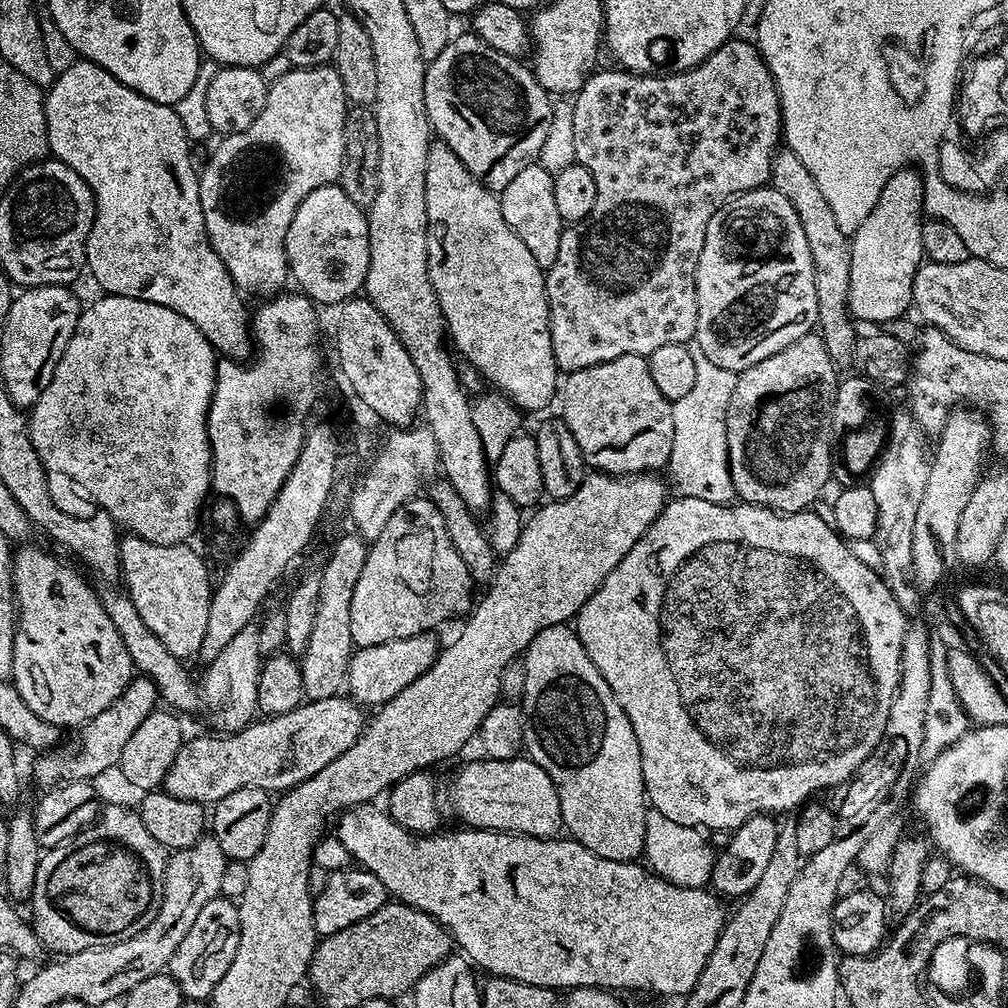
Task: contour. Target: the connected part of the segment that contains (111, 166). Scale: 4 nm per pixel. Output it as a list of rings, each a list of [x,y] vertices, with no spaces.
[[[76,58],[73,61],[73,64],[61,76],[59,73],[53,79],[47,89],[44,98],[44,113],[46,114],[49,153],[66,166],[70,166],[70,170],[77,172],[86,182],[86,186],[92,189],[92,197],[96,200],[96,217],[86,242],[87,271],[89,273],[92,271],[97,286],[104,288],[100,290],[103,290],[107,295],[129,296],[130,298],[138,298],[142,302],[154,302],[158,306],[166,306],[166,310],[174,310],[174,314],[182,314],[190,322],[194,322],[194,326],[198,326],[198,330],[202,330],[204,337],[212,343],[212,347],[216,349],[221,357],[241,362],[247,361],[254,352],[254,340],[250,335],[250,312],[249,309],[244,309],[243,298],[245,299],[245,297],[242,295],[241,289],[236,287],[222,262],[222,258],[218,258],[214,246],[210,246],[208,241],[206,222],[204,221],[202,202],[200,201],[198,168],[192,165],[192,160],[188,157],[190,139],[186,134],[186,130],[183,129],[182,122],[179,121],[175,107],[171,104],[154,102],[150,98],[130,90],[122,82],[118,82],[118,78],[114,78],[114,74],[102,70],[102,66],[98,66],[94,62],[83,58]]]

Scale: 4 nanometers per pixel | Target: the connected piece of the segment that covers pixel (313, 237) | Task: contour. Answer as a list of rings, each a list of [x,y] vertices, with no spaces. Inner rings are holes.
[[[339,183],[323,184],[318,190],[302,198],[302,206],[286,230],[286,254],[291,279],[295,287],[317,305],[333,304],[339,306],[353,299],[363,289],[366,270],[370,266],[370,238],[368,237],[368,218],[365,209],[359,208],[341,190]]]

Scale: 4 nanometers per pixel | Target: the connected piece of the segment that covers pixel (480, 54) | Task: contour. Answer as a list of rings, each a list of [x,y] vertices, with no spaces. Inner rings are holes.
[[[475,34],[467,35],[468,36],[457,35],[455,38],[449,40],[446,50],[442,50],[442,54],[438,54],[438,58],[434,58],[427,67],[425,67],[424,101],[426,102],[426,114],[428,115],[428,120],[432,123],[433,133],[438,137],[439,143],[450,146],[450,150],[454,150],[454,154],[458,154],[458,158],[467,166],[470,170],[470,174],[474,174],[476,180],[482,181],[491,192],[499,194],[503,192],[506,186],[510,186],[511,180],[513,180],[521,170],[526,170],[526,166],[530,166],[539,161],[542,145],[546,142],[546,134],[550,134],[550,122],[552,121],[554,100],[547,89],[543,88],[541,84],[536,81],[536,76],[532,73],[531,67],[529,67],[527,63],[521,62],[514,56],[498,54],[498,50],[494,50],[494,46],[482,42]]]

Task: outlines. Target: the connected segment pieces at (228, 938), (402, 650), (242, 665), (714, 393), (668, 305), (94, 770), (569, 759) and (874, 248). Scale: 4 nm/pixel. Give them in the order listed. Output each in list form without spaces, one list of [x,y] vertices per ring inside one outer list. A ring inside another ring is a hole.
[[[215,896],[194,918],[194,926],[182,938],[178,950],[170,958],[167,973],[178,982],[181,993],[192,1000],[207,1001],[212,992],[222,982],[226,970],[230,970],[230,962],[234,962],[234,954],[238,954],[240,945],[240,909],[237,901],[227,900],[224,896]]]
[[[431,631],[419,632],[408,640],[356,648],[348,667],[347,695],[361,706],[379,706],[390,702],[394,694],[402,694],[406,686],[413,684],[422,674],[426,674],[426,670],[430,670],[430,666],[434,666],[436,656],[442,650],[442,644],[432,636],[435,635]]]
[[[259,623],[248,624],[233,640],[222,649],[222,654],[214,658],[203,669],[204,684],[202,680],[202,704],[212,715],[212,720],[217,724],[219,731],[224,734],[241,732],[257,719],[258,709],[258,682],[260,681],[260,666],[262,657],[258,650]]]
[[[688,344],[694,358],[694,387],[672,406],[674,414],[674,450],[668,459],[667,471],[672,472],[677,497],[702,498],[702,502],[731,504],[737,499],[734,482],[728,465],[728,431],[726,410],[730,394],[734,394],[737,373],[716,365],[706,358],[702,346]]]
[[[733,38],[733,39],[731,39],[731,40],[728,40],[728,41],[726,41],[726,43],[725,43],[725,44],[723,44],[723,45],[722,45],[722,47],[721,47],[721,48],[719,48],[719,49],[718,49],[718,50],[714,50],[714,54],[710,54],[710,58],[706,58],[706,59],[705,59],[705,60],[704,60],[704,61],[703,61],[703,62],[702,62],[702,63],[700,63],[700,64],[699,64],[699,65],[698,65],[698,66],[694,66],[694,67],[693,67],[693,68],[688,68],[688,69],[687,69],[687,70],[686,70],[686,71],[685,71],[685,72],[674,72],[674,73],[671,73],[671,74],[653,74],[653,75],[650,75],[650,76],[639,76],[639,74],[638,74],[638,73],[636,73],[636,72],[626,72],[626,71],[623,71],[623,70],[621,70],[621,69],[620,69],[620,68],[619,68],[619,67],[616,67],[616,66],[612,66],[612,69],[610,69],[610,70],[609,70],[609,72],[602,72],[602,70],[596,70],[596,71],[594,71],[594,72],[593,72],[593,74],[592,74],[592,75],[591,75],[591,76],[590,76],[590,77],[589,77],[589,79],[588,79],[588,80],[587,80],[587,81],[586,81],[586,82],[585,82],[585,84],[584,84],[584,85],[582,85],[582,87],[581,87],[581,88],[580,88],[580,91],[579,91],[579,92],[577,92],[577,93],[575,93],[575,96],[574,96],[574,99],[573,99],[573,100],[572,100],[572,101],[571,101],[571,106],[572,106],[572,113],[573,113],[573,114],[574,114],[574,154],[575,154],[575,155],[576,155],[576,163],[577,163],[577,164],[581,164],[581,165],[582,165],[582,166],[586,166],[586,170],[590,170],[590,174],[594,174],[594,186],[598,186],[598,194],[597,194],[597,195],[596,195],[596,197],[595,197],[595,198],[594,198],[594,210],[593,210],[593,211],[592,211],[592,214],[591,214],[591,217],[590,217],[590,220],[591,220],[591,223],[593,223],[593,222],[594,222],[594,223],[596,223],[596,225],[594,225],[594,226],[593,226],[593,228],[584,228],[584,227],[588,227],[588,226],[581,226],[581,225],[580,225],[580,224],[569,224],[569,225],[567,225],[567,227],[565,227],[565,230],[564,230],[564,233],[563,233],[563,234],[562,234],[562,242],[558,242],[558,258],[554,258],[554,266],[553,266],[553,267],[552,267],[552,268],[549,268],[549,269],[547,269],[547,272],[546,272],[546,283],[547,283],[547,286],[548,286],[548,313],[549,313],[549,314],[550,314],[550,334],[551,334],[551,335],[552,335],[552,345],[553,345],[553,346],[554,346],[554,358],[555,358],[555,359],[556,359],[556,366],[557,366],[557,368],[559,368],[559,369],[560,369],[560,371],[561,371],[561,373],[564,373],[564,374],[567,374],[567,373],[570,373],[570,372],[577,372],[577,371],[578,371],[578,370],[582,370],[582,369],[583,369],[583,368],[585,368],[585,367],[586,367],[586,366],[594,366],[594,365],[595,365],[595,364],[601,364],[601,363],[602,363],[602,362],[610,362],[610,361],[611,361],[611,360],[613,360],[613,359],[614,359],[614,358],[622,358],[622,354],[634,354],[634,355],[635,355],[635,356],[643,356],[643,357],[645,357],[645,358],[647,358],[647,356],[649,356],[649,354],[650,354],[650,353],[652,353],[652,352],[653,352],[653,351],[654,351],[654,350],[658,350],[658,346],[670,346],[670,345],[671,345],[671,344],[688,344],[688,343],[689,343],[689,341],[691,341],[691,340],[692,340],[692,339],[693,339],[693,337],[695,337],[695,334],[696,334],[696,323],[697,323],[697,322],[698,322],[698,294],[697,294],[697,293],[696,293],[696,271],[697,271],[697,270],[698,270],[698,258],[699,258],[699,257],[700,257],[700,255],[701,255],[701,254],[702,254],[702,246],[703,246],[703,245],[704,245],[704,243],[705,243],[705,242],[706,242],[706,226],[707,226],[707,225],[708,225],[708,223],[709,223],[709,222],[710,222],[710,218],[714,218],[714,214],[715,214],[715,213],[716,213],[716,212],[717,212],[717,211],[718,211],[718,210],[719,210],[719,208],[721,208],[721,207],[722,207],[722,205],[723,205],[723,204],[726,204],[726,203],[728,203],[728,201],[729,201],[729,200],[731,200],[731,199],[732,199],[732,197],[733,197],[733,196],[741,196],[741,195],[742,195],[742,194],[743,194],[743,192],[749,192],[749,191],[750,191],[750,190],[754,190],[754,189],[755,189],[755,188],[762,188],[762,187],[765,187],[765,185],[767,185],[767,184],[768,184],[768,183],[769,183],[769,181],[771,181],[771,179],[772,179],[772,160],[773,160],[773,158],[774,158],[774,157],[775,157],[775,156],[776,156],[776,154],[777,154],[777,151],[778,151],[778,149],[779,149],[779,148],[780,148],[780,147],[781,147],[781,144],[782,144],[782,117],[781,117],[781,115],[780,115],[780,95],[779,95],[779,94],[778,94],[778,90],[777,90],[777,89],[776,89],[776,79],[774,79],[774,78],[773,78],[773,76],[772,76],[772,71],[770,71],[770,70],[769,70],[769,68],[768,68],[768,63],[767,63],[767,62],[765,62],[765,60],[764,60],[764,56],[763,56],[763,55],[762,55],[762,53],[760,53],[760,50],[759,50],[759,48],[757,48],[757,47],[756,47],[756,45],[755,45],[755,43],[753,43],[753,41],[752,41],[752,40],[751,40],[751,39],[748,39],[748,40],[739,40],[739,38]]]
[[[143,674],[133,675],[132,681],[118,694],[118,698],[102,714],[88,721],[79,729],[80,748],[57,747],[55,750],[45,751],[36,760],[32,772],[36,775],[36,780],[44,786],[59,786],[65,782],[82,780],[85,782],[95,781],[95,776],[100,776],[103,772],[108,772],[119,765],[122,758],[122,750],[126,747],[126,741],[134,735],[134,730],[142,726],[142,721],[151,712],[157,711],[160,700],[160,690],[153,680],[149,680]]]
[[[568,624],[546,626],[528,643],[522,661],[526,670],[522,711],[530,725],[524,729],[526,756],[550,774],[558,790],[567,835],[602,858],[639,861],[645,855],[650,805],[644,794],[638,738],[614,690],[602,678],[598,666],[590,662],[575,627]]]
[[[915,167],[900,168],[893,179],[882,186],[882,194],[878,194],[878,202],[874,202],[874,210],[866,214],[866,222],[858,226],[858,230],[850,237],[852,253],[850,254],[850,294],[848,308],[857,321],[865,320],[868,326],[888,326],[904,311],[913,307],[912,287],[915,274],[925,259],[922,250],[922,226],[926,219],[924,211],[924,181]]]

